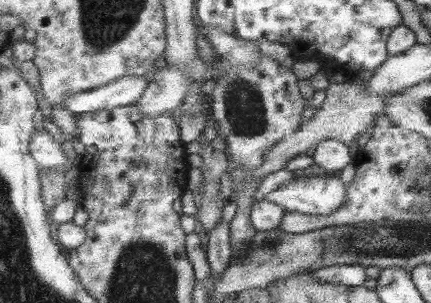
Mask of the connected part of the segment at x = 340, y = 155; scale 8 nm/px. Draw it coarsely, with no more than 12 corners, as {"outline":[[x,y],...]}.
{"outline":[[337,139],[313,149],[315,163],[344,171],[354,163],[355,149]]}

